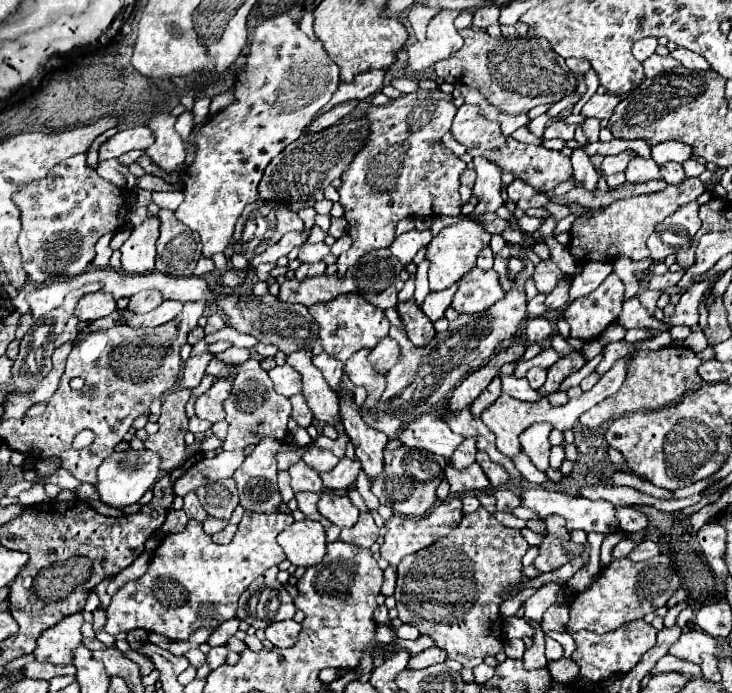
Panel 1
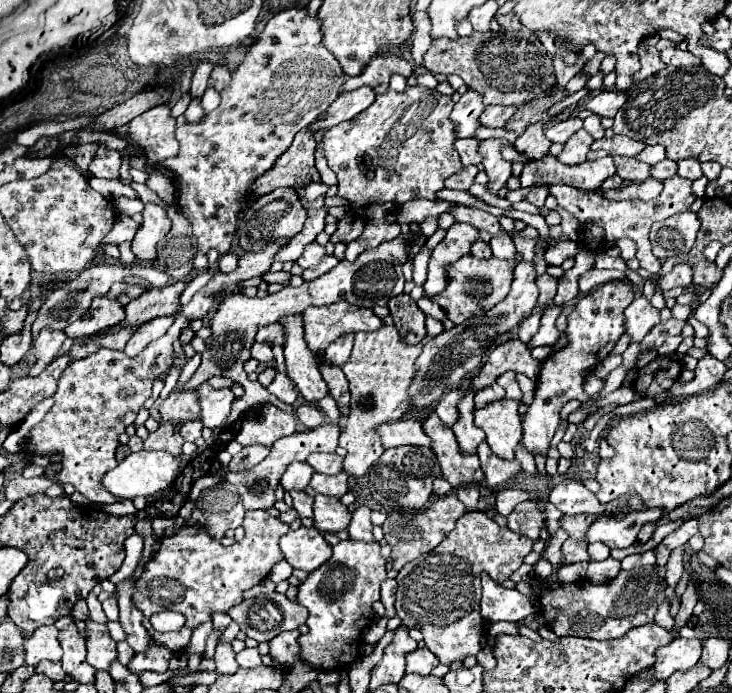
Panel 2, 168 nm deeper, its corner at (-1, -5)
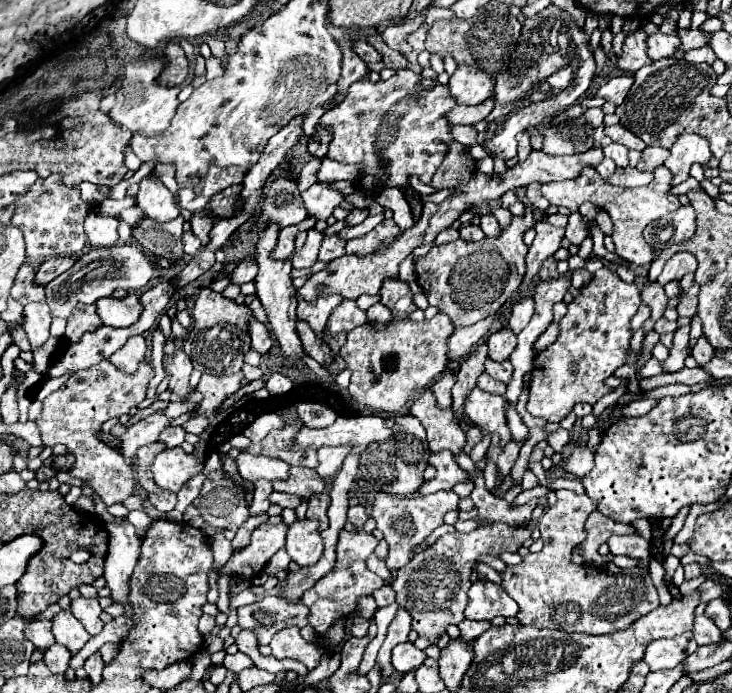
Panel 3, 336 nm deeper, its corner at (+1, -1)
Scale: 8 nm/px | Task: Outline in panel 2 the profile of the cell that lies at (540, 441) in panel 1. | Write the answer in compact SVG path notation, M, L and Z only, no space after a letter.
M622 280L620 282L606 282L592 290L590 294L582 296L574 308L572 314L568 314L568 328L566 328L566 338L568 344L550 358L546 358L540 366L540 376L536 378L536 392L534 392L534 402L528 406L528 412L524 416L524 438L522 444L526 446L528 452L540 452L546 456L548 444L552 436L558 430L558 418L560 410L566 402L578 400L578 402L588 402L588 400L598 400L600 396L588 396L584 392L584 382L586 376L606 360L606 356L612 352L614 344L620 340L620 336L626 332L624 324L624 310L632 304L634 300L634 288Z

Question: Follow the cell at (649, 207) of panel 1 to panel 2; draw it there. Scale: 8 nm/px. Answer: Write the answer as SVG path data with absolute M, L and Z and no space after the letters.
M672 176L668 180L664 180L664 190L660 192L660 196L642 202L642 200L626 200L626 202L616 202L616 200L606 200L602 190L580 190L580 188L572 188L572 186L562 186L562 184L552 184L550 186L550 194L558 200L558 204L568 210L570 214L574 214L580 222L592 224L592 222L602 222L604 224L604 240L602 242L594 242L594 240L584 240L586 244L594 246L594 248L608 248L612 246L616 240L620 238L632 238L638 244L638 252L636 256L640 262L640 268L648 270L650 274L658 274L660 272L660 260L652 254L650 250L650 242L648 242L648 232L650 226L658 220L666 220L672 214L680 214L686 212L690 208L690 204L694 202L694 194L692 194L692 182L684 180L682 176Z

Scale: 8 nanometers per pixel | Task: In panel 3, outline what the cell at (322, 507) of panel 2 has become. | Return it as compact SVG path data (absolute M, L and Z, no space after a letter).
M326 492L308 498L308 512L306 512L306 518L316 518L316 520L320 520L320 532L326 530L328 524L330 524L328 516L326 516L326 508L330 508L330 496L328 496Z

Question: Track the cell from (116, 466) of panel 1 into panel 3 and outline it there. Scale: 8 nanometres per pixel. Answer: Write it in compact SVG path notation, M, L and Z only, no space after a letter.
M178 446L178 448L162 450L154 458L150 472L154 476L154 482L160 488L166 488L170 492L178 492L180 486L184 486L202 468L204 468L204 464L194 454L186 454Z

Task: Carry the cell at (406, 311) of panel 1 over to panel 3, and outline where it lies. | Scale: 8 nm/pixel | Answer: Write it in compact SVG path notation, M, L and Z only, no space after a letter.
M386 280L386 284L382 284L382 304L392 308L392 302L398 302L402 296L412 296L412 290L408 288L406 282L402 280Z

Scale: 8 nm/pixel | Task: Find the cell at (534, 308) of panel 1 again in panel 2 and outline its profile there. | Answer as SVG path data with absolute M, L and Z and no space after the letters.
M544 272L544 274L540 274L540 276L536 278L536 284L538 284L538 290L540 290L538 304L540 304L540 306L548 306L548 304L552 304L554 296L556 296L558 280L552 278L548 272Z

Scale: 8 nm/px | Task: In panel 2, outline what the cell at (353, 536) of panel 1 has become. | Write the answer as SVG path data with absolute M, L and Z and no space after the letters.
M360 506L354 514L352 514L352 522L348 526L350 538L352 540L364 540L364 542L374 542L372 536L372 522L370 522L370 508L368 506Z

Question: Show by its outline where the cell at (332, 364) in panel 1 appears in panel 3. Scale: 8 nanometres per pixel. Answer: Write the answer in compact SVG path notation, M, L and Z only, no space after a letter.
M344 300L338 308L334 308L334 312L330 314L330 320L328 320L328 336L338 336L340 332L350 332L352 328L356 326L362 326L366 324L368 318L366 318L366 312L360 310L356 306L354 300Z

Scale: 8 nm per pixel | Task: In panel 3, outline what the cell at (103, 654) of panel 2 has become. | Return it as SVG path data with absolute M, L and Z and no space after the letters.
M80 596L78 600L72 602L72 614L84 624L84 628L90 636L100 634L104 628L104 622L100 620L100 612L102 612L102 608L96 598Z

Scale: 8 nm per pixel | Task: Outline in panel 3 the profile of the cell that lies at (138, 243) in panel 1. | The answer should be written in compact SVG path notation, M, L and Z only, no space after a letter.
M146 176L140 182L140 192L136 194L136 202L138 208L142 208L144 214L156 222L170 222L180 214L170 190L152 176Z

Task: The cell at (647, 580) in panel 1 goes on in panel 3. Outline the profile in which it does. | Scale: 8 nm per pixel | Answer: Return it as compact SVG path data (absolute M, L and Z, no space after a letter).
M556 490L558 502L552 506L542 518L540 518L540 532L544 540L544 548L538 554L524 556L524 562L518 566L508 566L506 572L502 572L502 588L520 604L518 620L520 624L530 624L536 628L548 628L548 630L564 630L564 632L584 632L584 634L612 634L618 630L626 630L634 620L646 616L648 612L656 610L660 606L656 586L650 578L650 572L646 568L626 568L620 570L618 576L608 574L604 568L592 570L590 566L574 566L570 562L572 558L572 546L584 540L584 520L592 510L596 510L596 504L586 496L578 496L570 490Z

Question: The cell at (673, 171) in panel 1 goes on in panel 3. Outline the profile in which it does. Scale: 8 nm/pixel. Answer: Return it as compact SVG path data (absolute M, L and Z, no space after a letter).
M646 146L644 150L642 150L642 160L638 162L638 170L640 172L652 172L654 168L658 168L658 166L662 166L664 164L664 160L666 160L666 156L668 156L670 152L666 150L666 148L650 148L650 146Z

